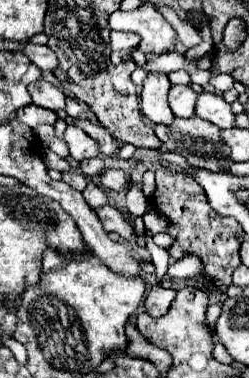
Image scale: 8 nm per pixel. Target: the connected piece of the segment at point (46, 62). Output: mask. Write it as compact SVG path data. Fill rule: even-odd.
M27 41L27 45L21 49L21 53L25 57L29 57L31 63L35 63L41 71L53 71L57 67L57 57L53 55L53 51L47 45L35 45L35 43Z

